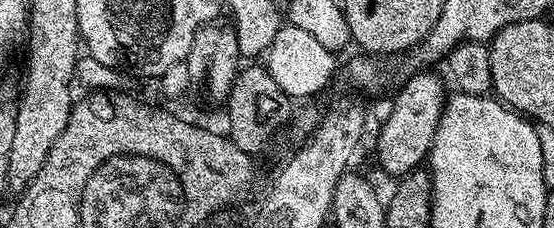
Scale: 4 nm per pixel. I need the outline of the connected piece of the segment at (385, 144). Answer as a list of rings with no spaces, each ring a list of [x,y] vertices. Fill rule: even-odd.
[[[415,71],[399,89],[383,126],[379,129],[379,138],[375,141],[375,153],[379,156],[379,165],[395,179],[402,178],[414,169],[420,168],[428,160],[433,143],[439,115],[443,112],[445,92],[443,81],[435,71]]]

